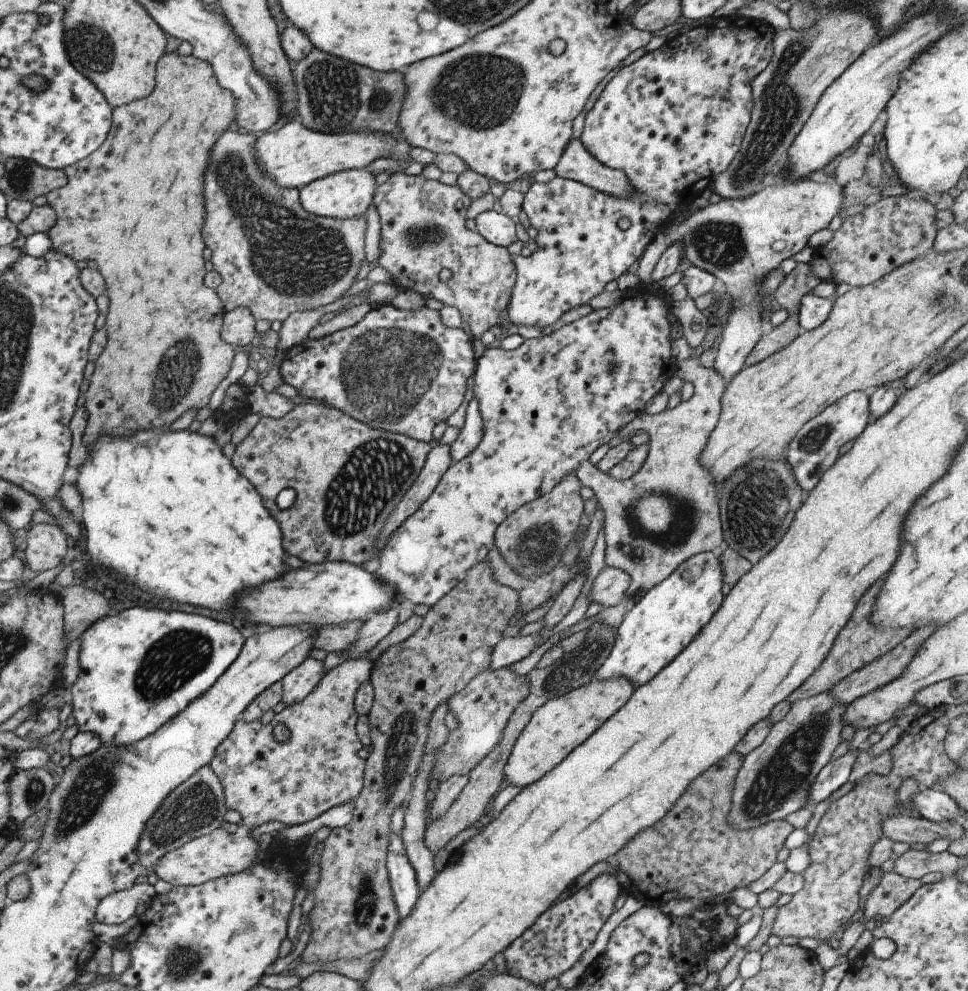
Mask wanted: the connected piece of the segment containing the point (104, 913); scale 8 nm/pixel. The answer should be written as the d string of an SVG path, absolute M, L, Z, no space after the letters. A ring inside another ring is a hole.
M144 884L108 894L95 907L94 918L103 924L121 924L135 914L137 904L147 899L149 893L149 886Z

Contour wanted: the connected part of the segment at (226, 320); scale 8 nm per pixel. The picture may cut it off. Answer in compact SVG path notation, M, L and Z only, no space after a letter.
M235 307L222 316L220 337L224 343L234 346L245 346L256 336L255 319L245 307Z

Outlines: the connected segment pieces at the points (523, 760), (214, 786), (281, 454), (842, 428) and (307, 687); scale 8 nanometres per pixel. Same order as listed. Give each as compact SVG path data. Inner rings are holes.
M623 677L606 681L591 678L576 689L546 700L532 712L527 724L515 739L503 767L504 785L508 783L522 789L537 782L615 714L634 690L632 683Z
M205 765L193 772L188 779L180 782L173 791L163 798L160 806L144 824L144 829L136 844L136 853L150 881L155 880L150 870L156 864L157 859L183 846L186 842L209 834L212 830L220 827L219 824L221 824L223 814L227 809L223 794L219 779L213 774L211 767Z
M299 402L291 407L278 419L270 419L267 417L259 417L257 423L249 431L247 436L235 445L234 452L231 456L231 464L238 470L258 492L261 502L268 510L268 513L276 520L280 526L282 534L282 549L287 556L295 556L307 564L317 564L325 561L345 561L352 565L360 565L367 557L373 555L376 557L380 549L375 551L372 548L372 542L378 537L379 529L383 526L385 519L389 516L389 512L395 508L395 504L399 502L399 498L413 483L419 471L425 466L425 457L431 448L432 443L424 443L420 440L401 435L399 433L391 433L383 430L371 430L363 424L359 424L357 420L348 414L334 409L333 407L324 406L323 403L317 402ZM284 488L291 488L295 492L295 501L286 509L279 509L275 505L275 496Z
M851 391L837 402L824 408L817 416L810 418L793 437L793 440L787 445L787 460L795 482L799 482L799 488L803 492L809 492L821 478L821 474L833 466L833 462L839 456L839 448L847 440L855 440L863 428L867 426L867 394L863 391Z
M307 657L299 666L282 678L282 702L287 705L299 702L309 694L325 674L323 661Z

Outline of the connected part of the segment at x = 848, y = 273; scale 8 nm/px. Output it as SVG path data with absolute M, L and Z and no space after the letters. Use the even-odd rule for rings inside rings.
M908 191L899 196L881 198L856 215L842 218L842 223L833 232L831 240L825 246L813 249L812 259L809 262L810 273L822 281L832 282L835 285L844 282L853 288L875 282L889 271L913 259L924 257L932 250L932 242L937 232L936 224L933 222L937 211L933 205L933 201L927 200L921 194Z

